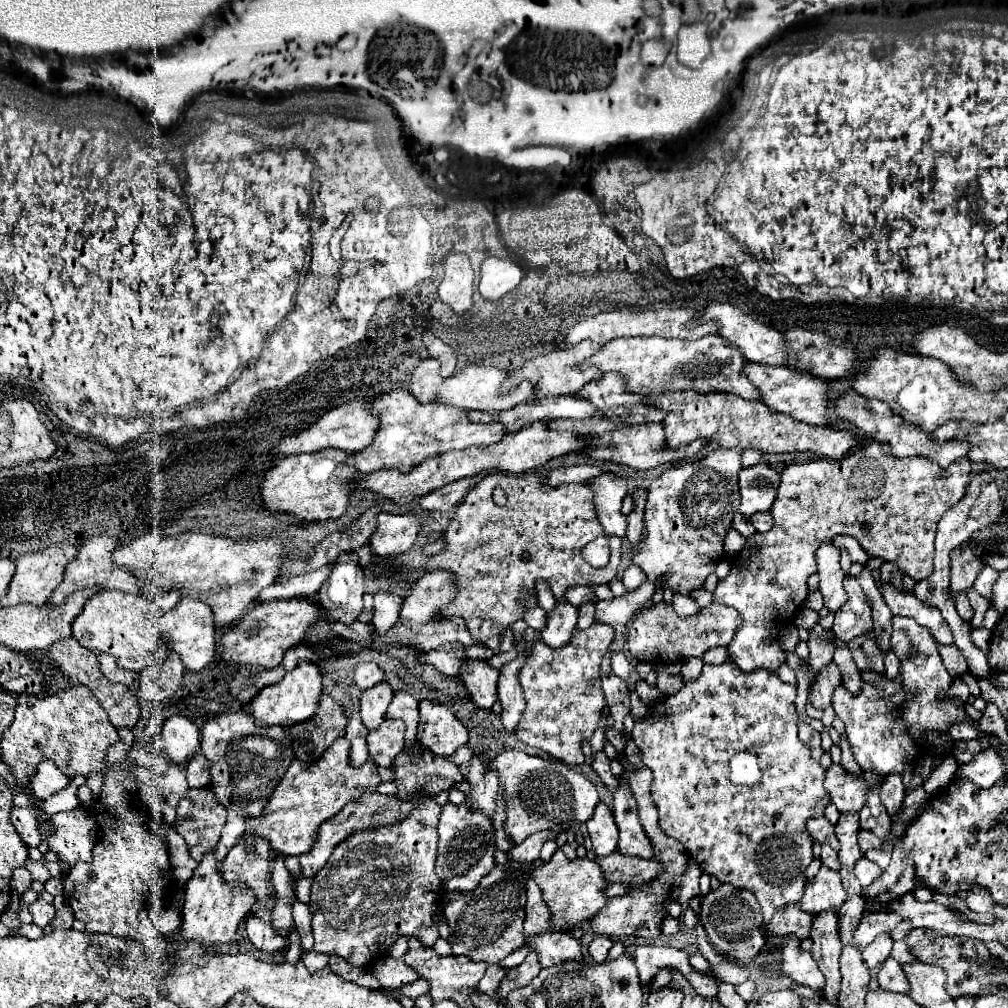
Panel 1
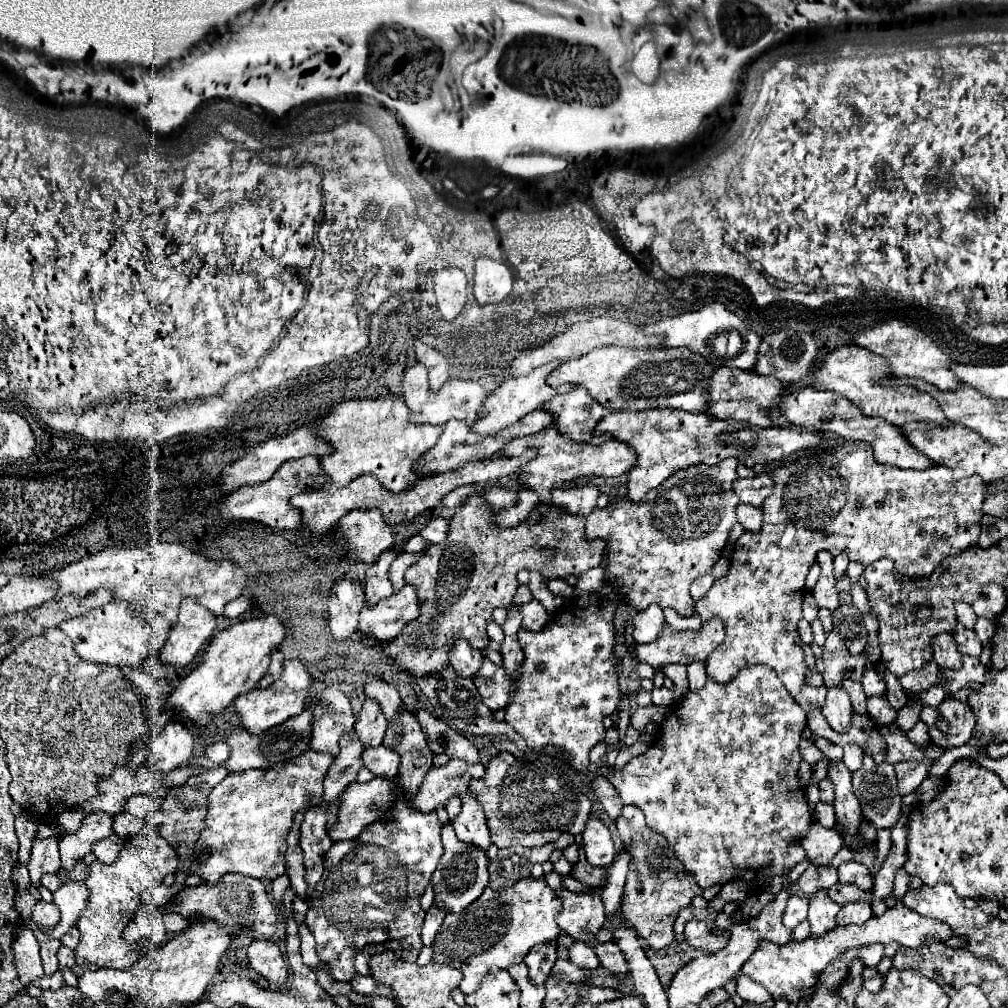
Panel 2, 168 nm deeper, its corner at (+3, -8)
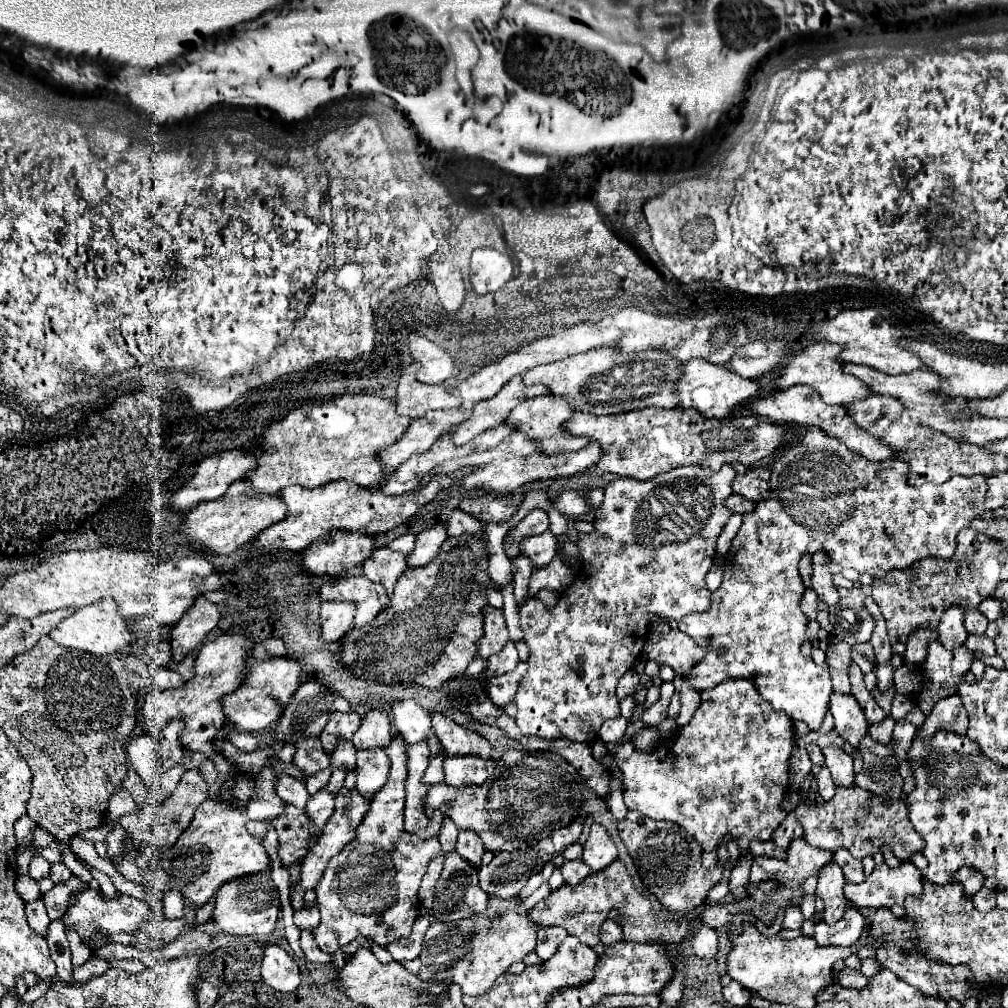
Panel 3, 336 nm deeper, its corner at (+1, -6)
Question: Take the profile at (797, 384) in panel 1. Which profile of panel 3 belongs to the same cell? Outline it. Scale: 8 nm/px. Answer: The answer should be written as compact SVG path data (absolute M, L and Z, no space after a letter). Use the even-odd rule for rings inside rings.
M684 362L682 376L674 384L674 392L678 394L678 408L694 408L706 418L726 418L736 404L744 404L750 398L758 396L760 384L756 380L742 378L738 374L730 374L722 366L714 366L710 362Z

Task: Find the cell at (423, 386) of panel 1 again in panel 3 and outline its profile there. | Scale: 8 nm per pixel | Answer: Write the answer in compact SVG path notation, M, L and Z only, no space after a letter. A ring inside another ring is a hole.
M406 374L406 376L408 376L408 380L400 380L400 384L398 384L398 400L394 398L394 402L398 404L400 416L422 418L428 410L442 410L442 408L458 406L458 398L454 398L454 394L450 394L444 386L428 386L428 384L418 382L412 374Z

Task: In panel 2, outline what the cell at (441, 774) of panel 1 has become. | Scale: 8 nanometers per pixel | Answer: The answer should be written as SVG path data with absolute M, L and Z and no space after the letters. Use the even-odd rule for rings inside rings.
M374 778L366 784L350 784L340 796L342 806L338 812L338 824L330 830L330 838L352 840L360 836L360 832L372 824L372 810L368 804L394 804L396 796L392 794L394 786L398 786L398 778Z

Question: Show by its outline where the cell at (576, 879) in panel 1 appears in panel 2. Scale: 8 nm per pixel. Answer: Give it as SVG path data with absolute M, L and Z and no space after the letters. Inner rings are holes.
M524 878L514 886L492 890L484 888L482 896L474 900L464 912L448 912L434 942L434 962L458 968L464 978L460 990L470 994L478 988L482 978L492 966L508 968L522 962L524 956L536 944L556 940L562 930L556 926L556 918L562 912L562 900L546 884L544 878Z

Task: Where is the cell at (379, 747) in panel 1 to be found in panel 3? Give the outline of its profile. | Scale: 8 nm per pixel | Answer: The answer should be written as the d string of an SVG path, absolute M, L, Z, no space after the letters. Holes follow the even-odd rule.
M360 750L358 762L356 762L356 790L366 798L372 800L374 792L384 786L388 772L390 772L390 760L386 758L386 750Z

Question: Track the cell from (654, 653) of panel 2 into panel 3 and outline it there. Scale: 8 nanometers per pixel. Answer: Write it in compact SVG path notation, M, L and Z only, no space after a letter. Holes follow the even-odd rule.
M670 630L664 636L652 634L646 640L644 654L648 660L672 666L678 676L686 674L694 664L702 660L702 650L698 650L698 644L680 630Z

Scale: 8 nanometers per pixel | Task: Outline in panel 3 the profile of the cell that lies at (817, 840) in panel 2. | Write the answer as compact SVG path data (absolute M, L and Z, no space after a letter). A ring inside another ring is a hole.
M798 838L798 840L790 842L788 856L784 860L756 856L752 860L750 884L758 886L760 882L774 878L784 886L796 888L796 886L802 886L808 876L818 874L818 870L826 862L830 862L830 858L832 858L832 852L814 848L806 840Z

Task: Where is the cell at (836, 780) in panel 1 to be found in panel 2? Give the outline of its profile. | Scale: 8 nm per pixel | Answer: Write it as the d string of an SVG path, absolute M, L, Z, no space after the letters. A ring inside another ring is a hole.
M828 778L820 780L820 802L826 802L826 804L834 802L834 784Z

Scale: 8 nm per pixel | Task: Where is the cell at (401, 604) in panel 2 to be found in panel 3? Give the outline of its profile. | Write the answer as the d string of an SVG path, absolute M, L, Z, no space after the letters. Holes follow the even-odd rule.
M348 574L346 578L324 582L320 588L320 598L354 602L356 626L364 626L370 620L374 620L374 616L382 612L382 608L386 608L390 602L386 590L382 590L380 584L370 582L366 576L352 576L352 574Z

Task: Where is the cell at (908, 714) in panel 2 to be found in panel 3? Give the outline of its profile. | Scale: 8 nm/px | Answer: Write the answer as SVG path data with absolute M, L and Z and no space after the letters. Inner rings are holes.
M896 724L894 726L894 734L892 734L892 744L894 744L894 758L904 762L906 760L906 752L904 748L910 748L910 742L916 734L916 726L914 724Z

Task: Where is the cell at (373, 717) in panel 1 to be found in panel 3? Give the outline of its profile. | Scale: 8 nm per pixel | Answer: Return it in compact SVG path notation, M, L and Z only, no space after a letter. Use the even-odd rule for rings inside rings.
M370 710L364 716L362 726L354 734L352 744L358 750L372 750L372 748L388 746L390 744L390 738L392 738L392 734L390 734L388 714L384 710Z

